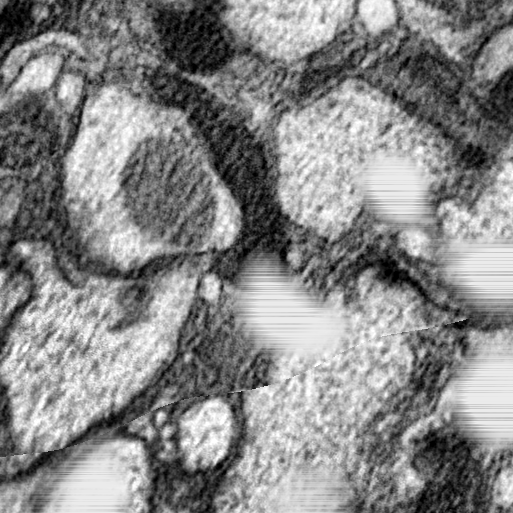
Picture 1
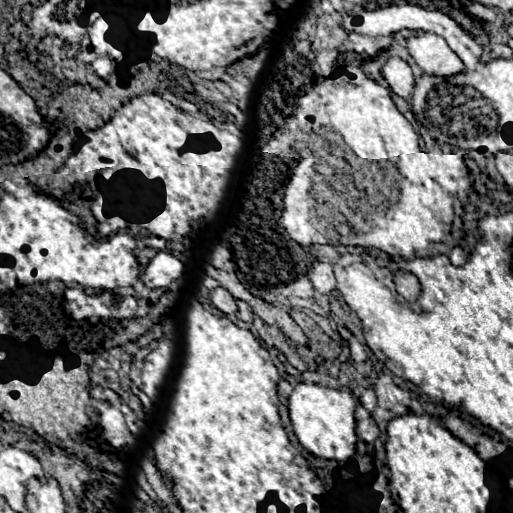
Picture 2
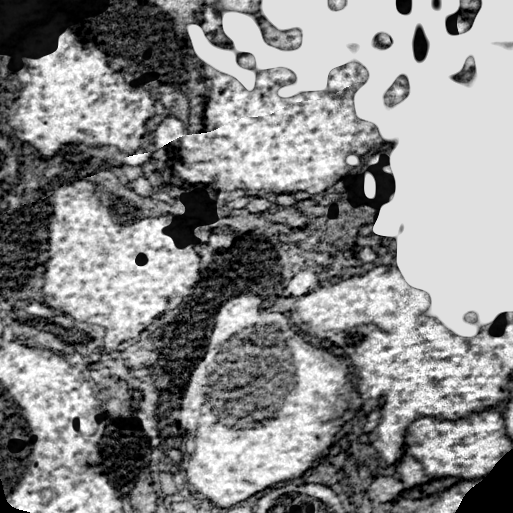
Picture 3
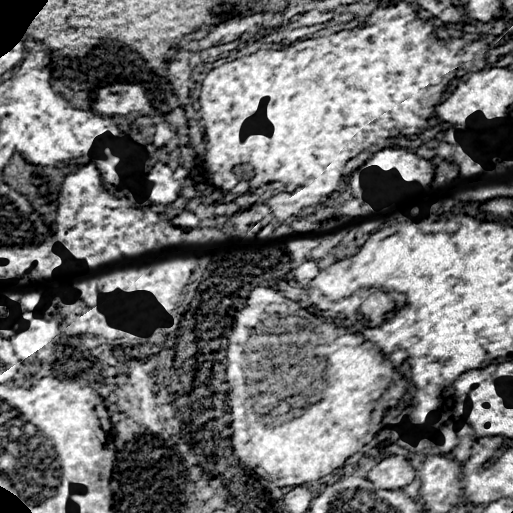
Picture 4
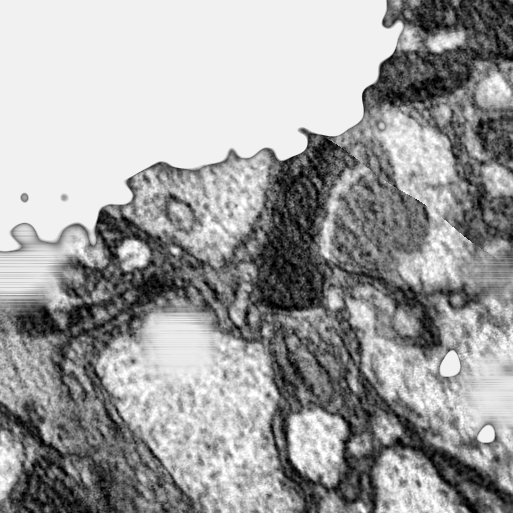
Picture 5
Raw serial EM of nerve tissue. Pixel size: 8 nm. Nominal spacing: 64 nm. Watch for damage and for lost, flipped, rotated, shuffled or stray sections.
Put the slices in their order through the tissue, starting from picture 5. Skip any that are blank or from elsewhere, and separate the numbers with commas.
5, 4, 2, 1, 3

